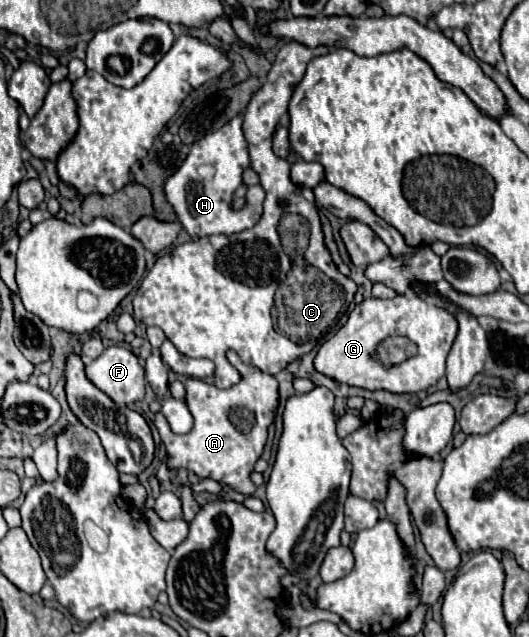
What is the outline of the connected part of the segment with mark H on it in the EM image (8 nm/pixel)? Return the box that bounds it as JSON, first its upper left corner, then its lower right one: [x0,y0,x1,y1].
[165,116,265,238]

